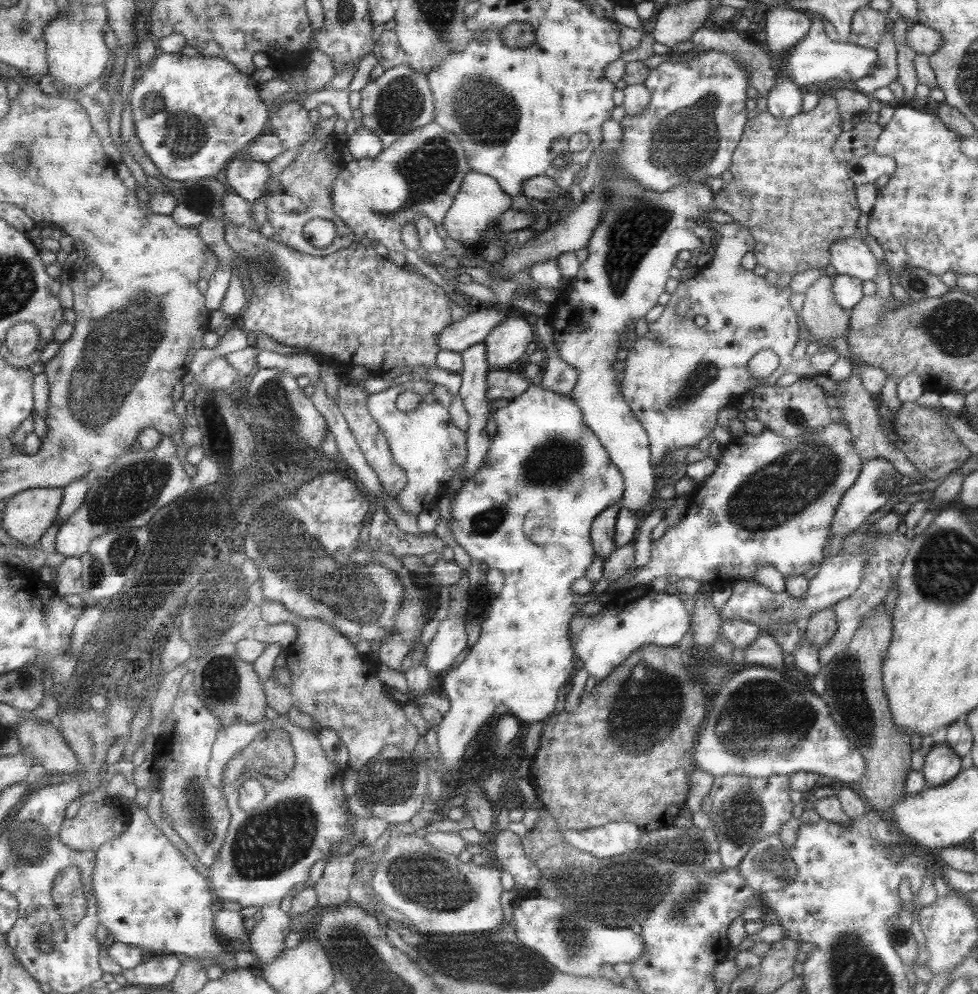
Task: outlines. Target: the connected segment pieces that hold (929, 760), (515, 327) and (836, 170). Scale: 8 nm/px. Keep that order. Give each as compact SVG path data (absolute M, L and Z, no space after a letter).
M945 742L933 744L933 748L924 757L925 762L920 769L925 786L935 788L949 782L959 771L961 756L955 755Z
M520 313L509 315L502 320L488 335L483 339L482 343L486 347L486 360L489 368L500 369L519 359L524 353L525 348L531 342L535 342L535 336L532 331L532 319Z
M820 94L816 106L808 112L801 112L791 118L780 119L771 116L767 111L758 111L755 117L747 120L743 125L741 136L730 156L728 170L731 172L732 179L723 182L722 187L714 194L712 206L717 211L719 210L727 214L727 216L733 217L733 222L743 226L749 232L749 235L751 235L755 242L752 251L757 266L763 266L767 271L773 271L779 276L785 274L793 277L809 269L820 269L820 273L822 273L823 271L828 271L829 246L835 240L843 240L843 238L849 238L849 236L857 233L856 223L860 213L855 198L856 186L847 176L846 164L831 154L831 146L834 145L835 137L842 131L841 126L843 124L838 115L834 98L829 95Z

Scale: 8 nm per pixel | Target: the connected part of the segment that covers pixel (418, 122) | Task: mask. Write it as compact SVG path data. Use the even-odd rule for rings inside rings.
M401 63L393 68L386 69L382 75L374 79L369 78L368 83L362 88L362 119L360 125L378 134L383 141L383 146L388 149L399 137L409 134L412 130L421 128L434 121L436 109L435 97L430 87L427 73L413 70L409 64Z

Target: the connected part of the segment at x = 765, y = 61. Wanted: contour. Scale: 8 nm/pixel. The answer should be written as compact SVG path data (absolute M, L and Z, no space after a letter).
M698 28L688 38L700 50L716 50L736 60L747 75L749 86L753 86L758 96L765 97L774 83L772 60L767 52L739 36L736 31L715 31Z

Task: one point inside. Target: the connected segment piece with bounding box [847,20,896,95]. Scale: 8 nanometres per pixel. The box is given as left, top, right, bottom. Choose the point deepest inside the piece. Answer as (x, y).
(885, 71)

